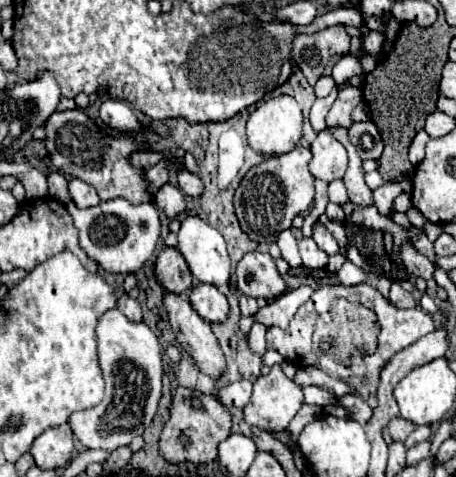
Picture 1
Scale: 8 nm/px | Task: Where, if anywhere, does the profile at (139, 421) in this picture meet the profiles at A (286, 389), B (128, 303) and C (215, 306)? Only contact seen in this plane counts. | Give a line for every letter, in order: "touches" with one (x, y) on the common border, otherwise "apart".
A: apart
B: touches (127, 316)
C: apart

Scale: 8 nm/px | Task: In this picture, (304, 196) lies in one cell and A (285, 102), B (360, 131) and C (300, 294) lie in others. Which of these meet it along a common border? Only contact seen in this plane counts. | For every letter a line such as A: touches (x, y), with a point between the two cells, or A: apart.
A: touches (282, 154)
B: apart
C: apart

